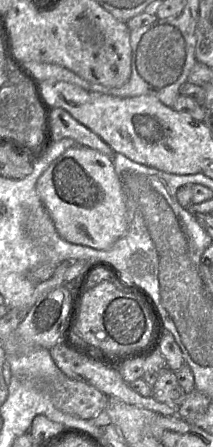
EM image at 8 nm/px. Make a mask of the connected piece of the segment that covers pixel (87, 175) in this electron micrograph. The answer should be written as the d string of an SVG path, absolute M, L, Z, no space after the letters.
M74 146L56 158L36 182L36 193L65 241L107 250L128 229L122 188L113 160L97 150Z

